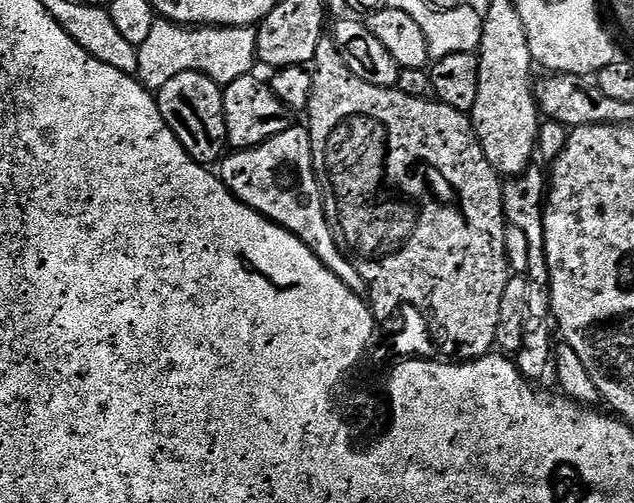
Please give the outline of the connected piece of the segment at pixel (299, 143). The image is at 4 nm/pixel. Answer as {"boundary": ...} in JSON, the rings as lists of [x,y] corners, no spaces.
{"boundary":[[[292,125],[284,133],[264,141],[259,147],[234,151],[221,160],[220,178],[234,196],[244,205],[258,211],[265,219],[290,231],[324,264],[348,289],[365,296],[368,291],[366,277],[356,269],[353,259],[344,254],[336,231],[326,220],[326,207],[322,204],[322,187],[314,172],[314,143],[305,126]]]}

